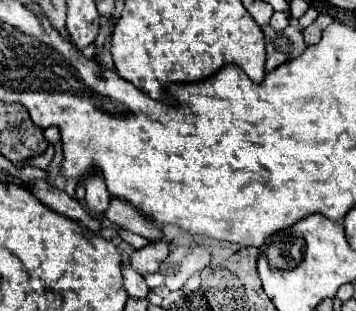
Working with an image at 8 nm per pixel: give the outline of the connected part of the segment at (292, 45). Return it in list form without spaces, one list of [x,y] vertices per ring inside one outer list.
[[[265,26],[263,32],[265,32],[265,44],[267,44],[267,62],[265,62],[267,72],[297,58],[307,48],[303,42],[301,30],[295,26],[287,26],[281,32],[273,30],[271,26]]]

